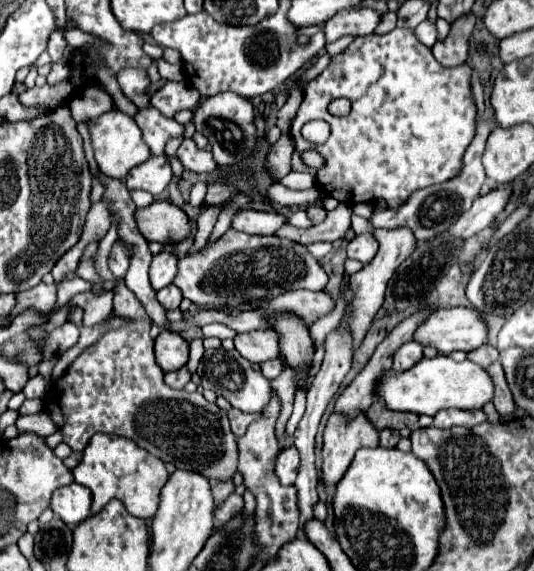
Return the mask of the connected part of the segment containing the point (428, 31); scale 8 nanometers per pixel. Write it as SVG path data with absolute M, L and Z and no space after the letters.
M423 20L423 22L415 28L415 32L417 32L417 38L419 38L425 46L429 46L429 48L437 42L437 28L435 28L435 24L433 24L431 20Z

